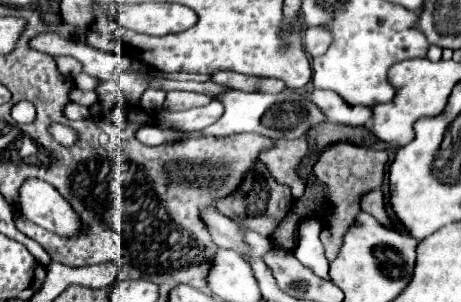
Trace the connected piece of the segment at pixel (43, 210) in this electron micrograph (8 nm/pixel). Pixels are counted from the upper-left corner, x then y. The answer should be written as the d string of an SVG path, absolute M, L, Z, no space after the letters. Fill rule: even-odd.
M26 180L20 188L22 216L38 226L64 236L74 238L82 234L82 220L64 196L44 180Z

